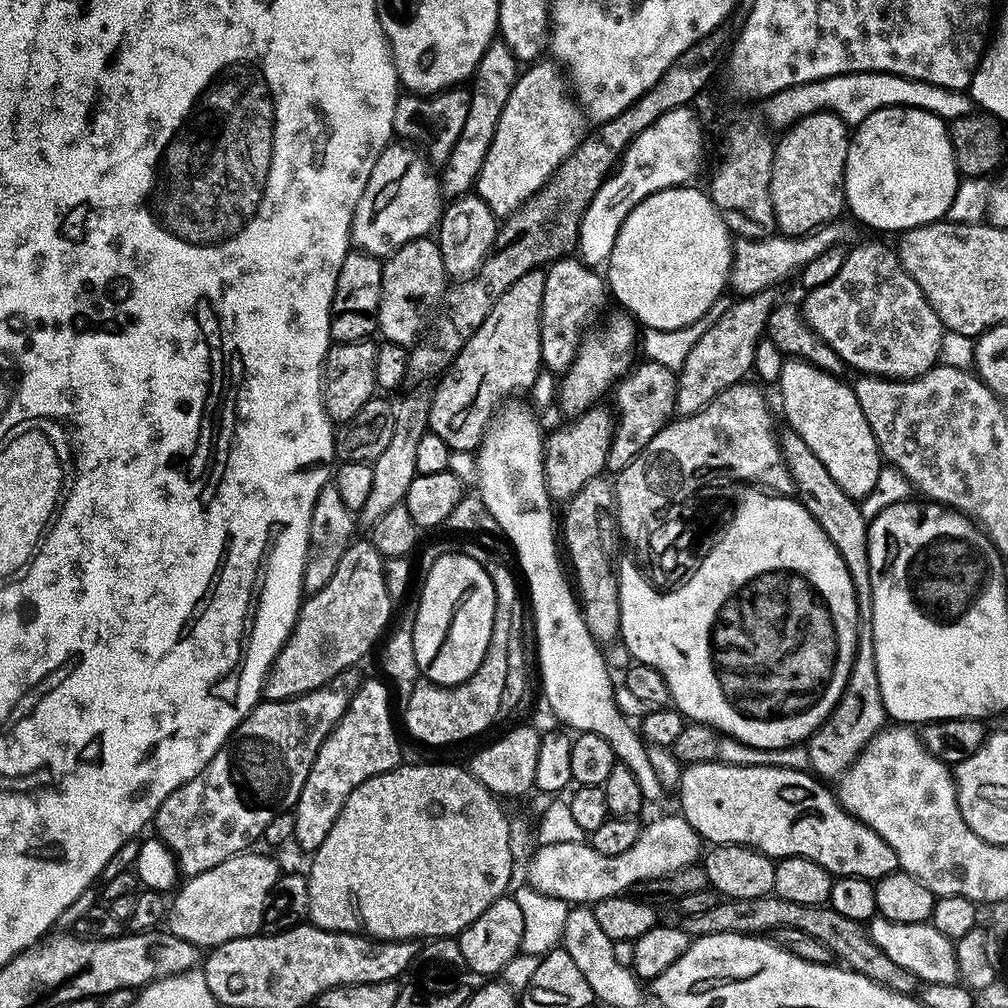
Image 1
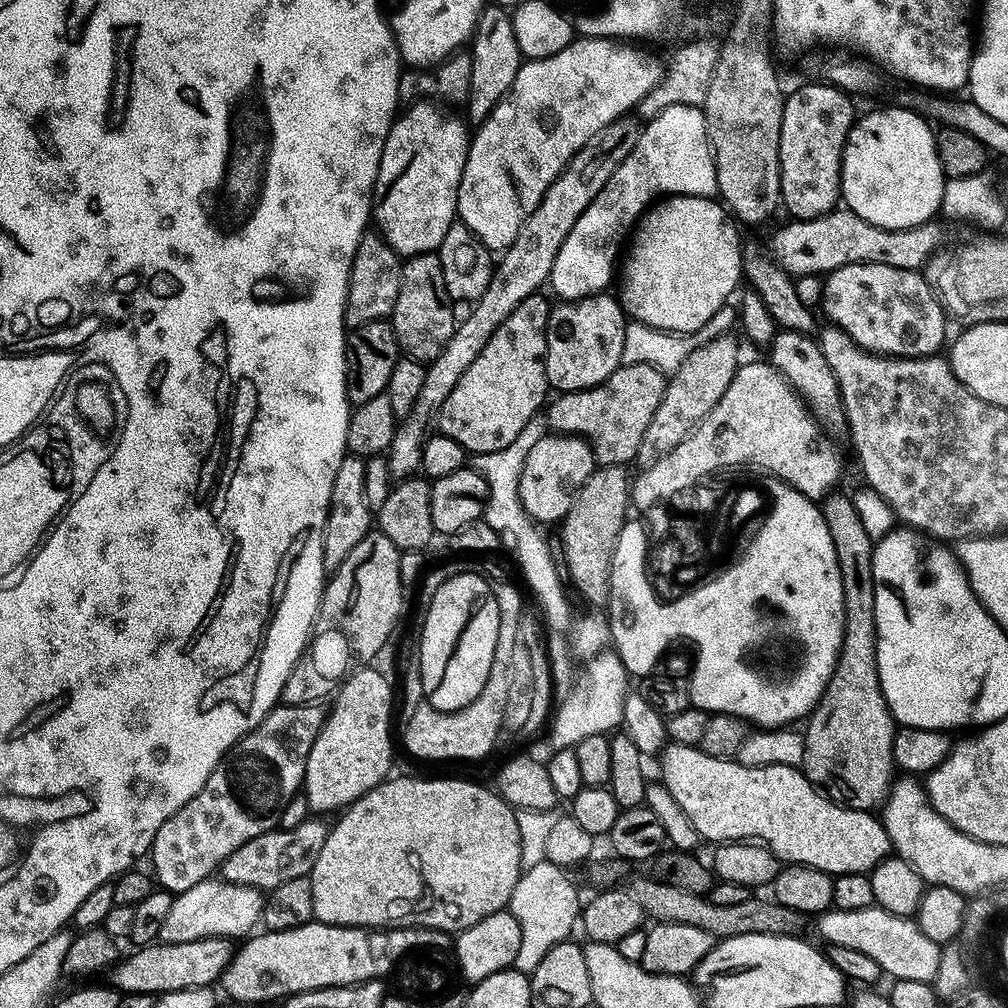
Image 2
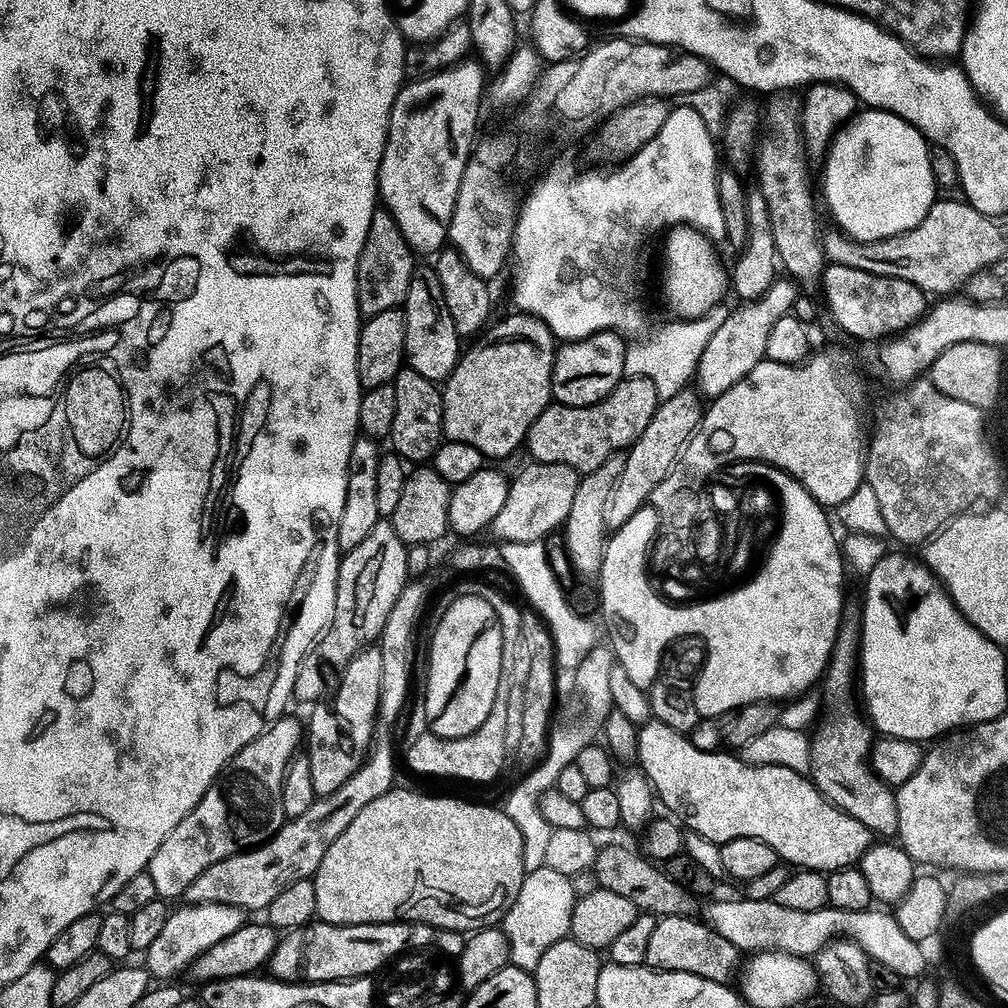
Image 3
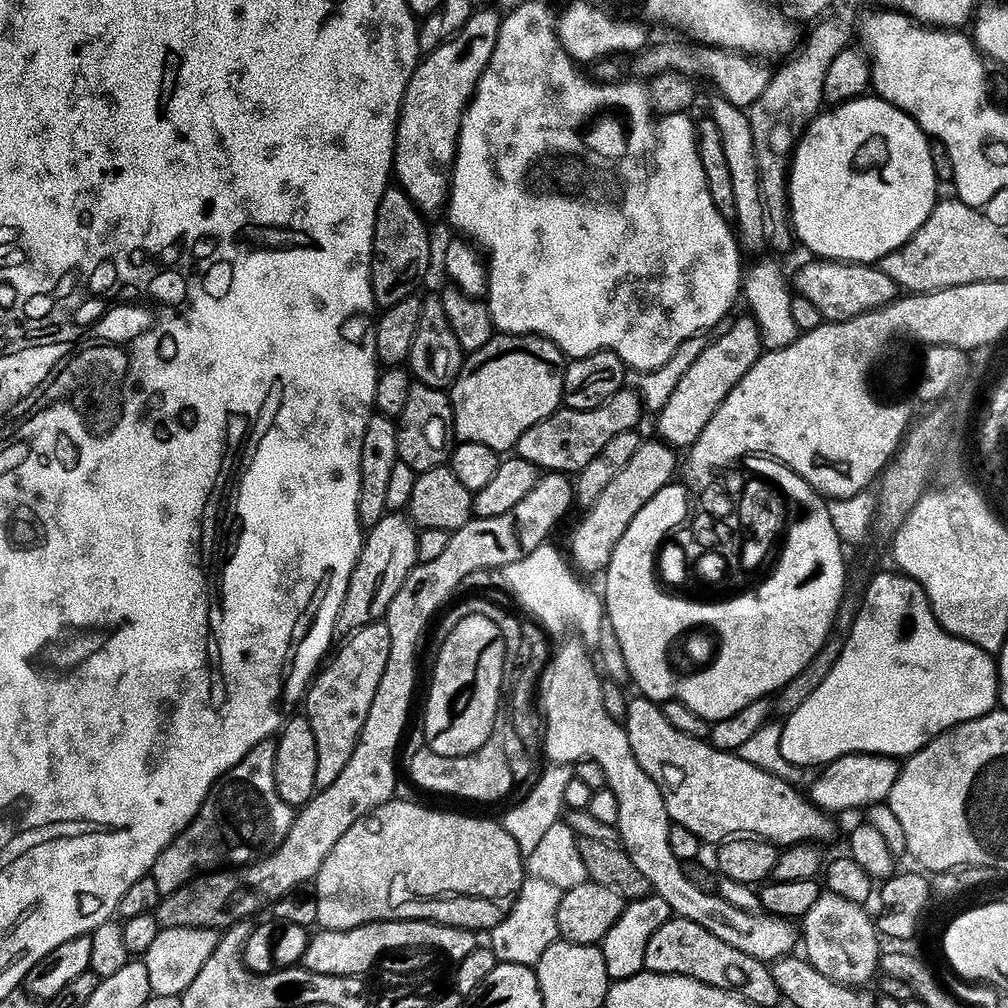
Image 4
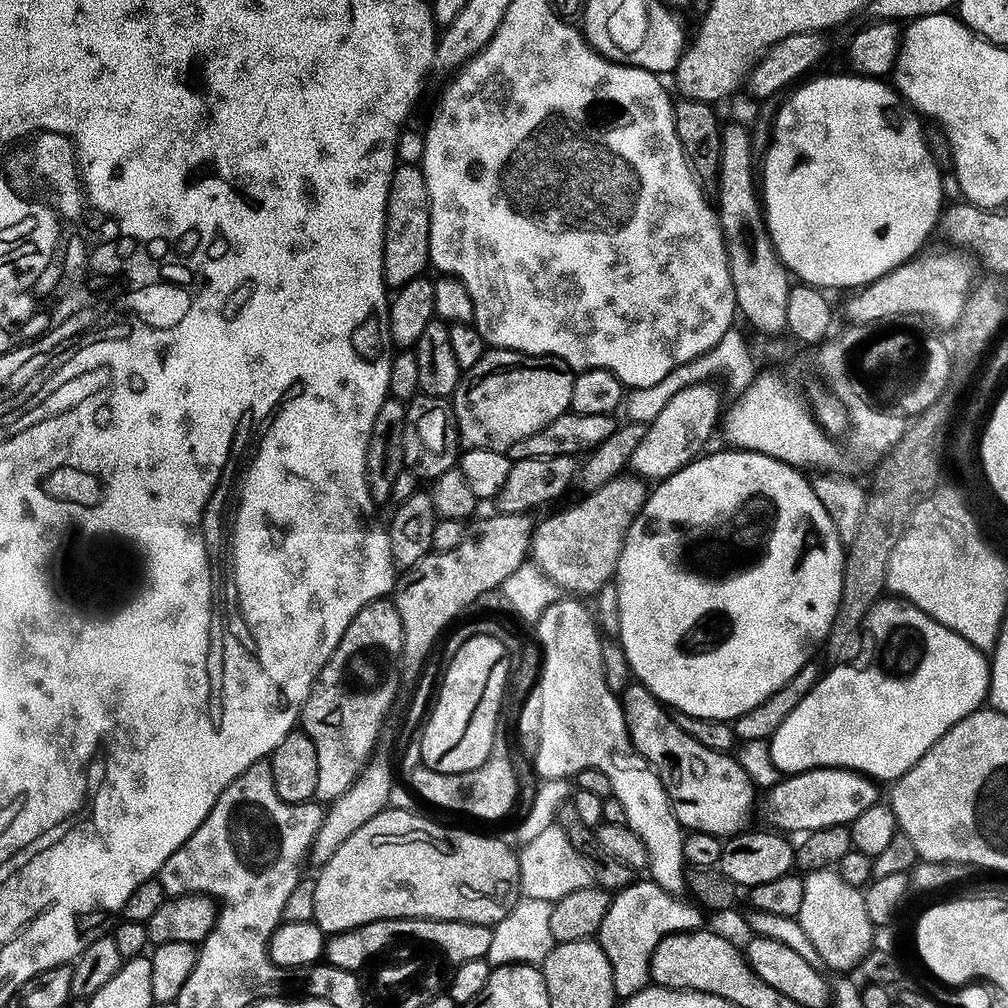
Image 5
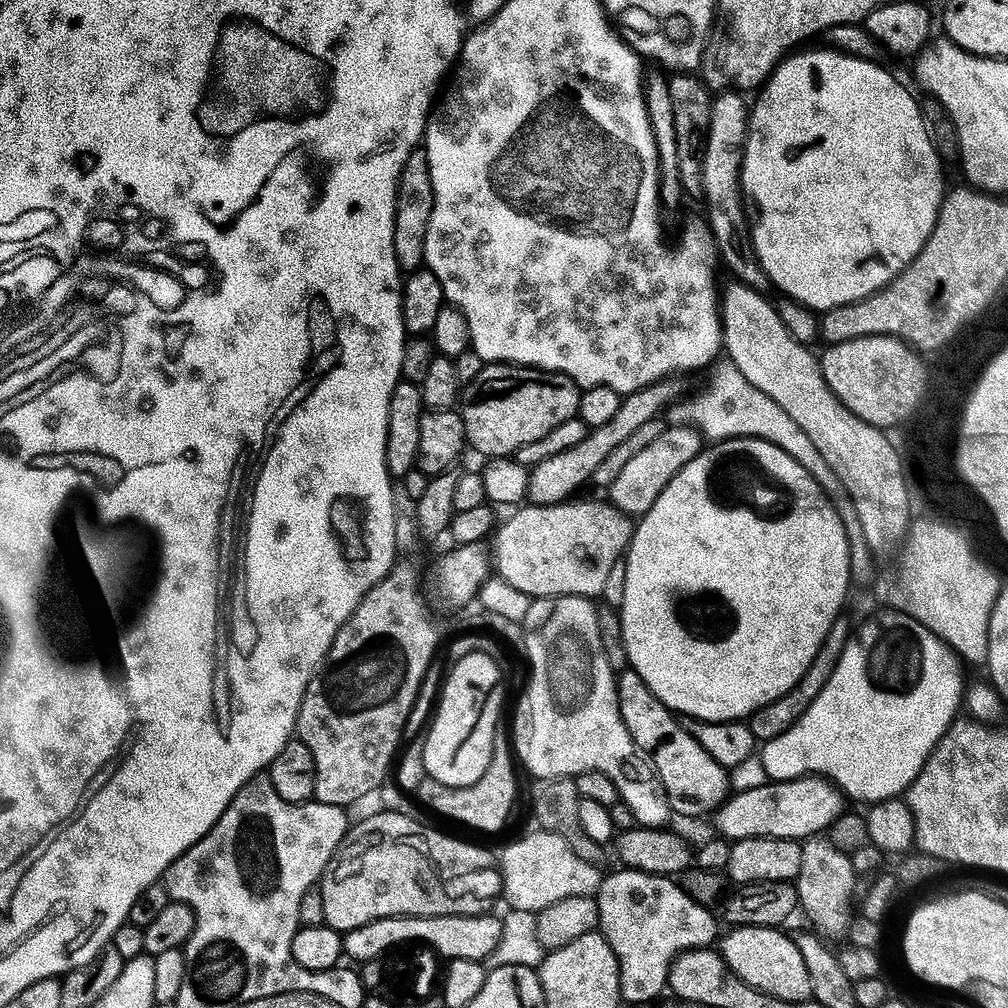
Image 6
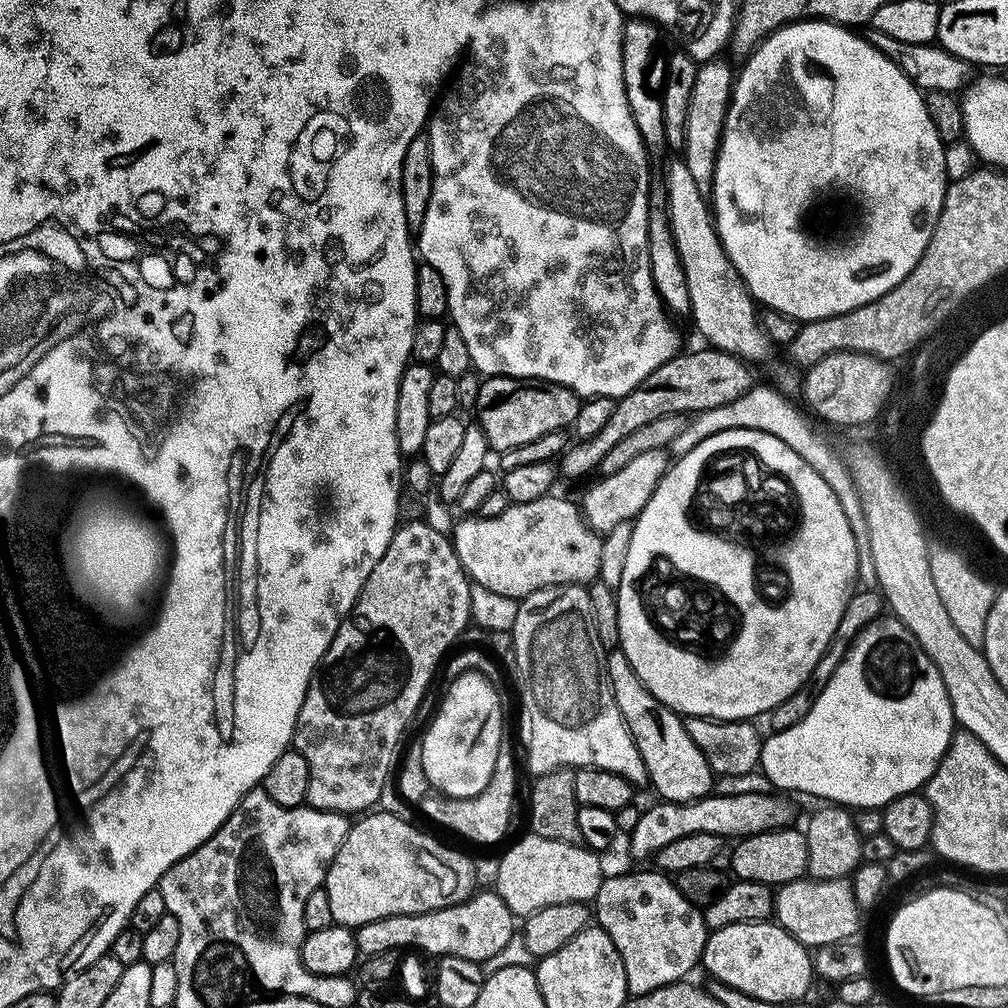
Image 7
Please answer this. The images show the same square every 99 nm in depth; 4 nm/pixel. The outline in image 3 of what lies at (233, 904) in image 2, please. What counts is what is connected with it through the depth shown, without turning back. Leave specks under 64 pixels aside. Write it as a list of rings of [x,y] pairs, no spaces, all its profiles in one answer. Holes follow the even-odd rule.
[[[185,903],[184,908],[169,911],[166,926],[158,933],[158,938],[150,942],[146,953],[146,968],[157,981],[168,982],[180,971],[187,969],[201,956],[214,942],[222,942],[234,930],[238,930],[246,923],[246,916],[241,909],[225,904],[190,904]]]

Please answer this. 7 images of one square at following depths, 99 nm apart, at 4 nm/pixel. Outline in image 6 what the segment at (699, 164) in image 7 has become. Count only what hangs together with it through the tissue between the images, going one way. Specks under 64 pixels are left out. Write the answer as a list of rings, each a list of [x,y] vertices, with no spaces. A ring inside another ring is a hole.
[[[724,90],[713,99],[708,130],[704,133],[698,184],[704,187],[704,200],[708,203],[706,223],[712,229],[712,238],[723,267],[725,264],[739,283],[764,290],[769,287],[770,281],[752,249],[750,224],[744,221],[746,200],[740,191],[740,157],[744,154],[744,135],[748,133],[750,111],[749,105],[744,105],[740,96],[743,95],[739,91]]]

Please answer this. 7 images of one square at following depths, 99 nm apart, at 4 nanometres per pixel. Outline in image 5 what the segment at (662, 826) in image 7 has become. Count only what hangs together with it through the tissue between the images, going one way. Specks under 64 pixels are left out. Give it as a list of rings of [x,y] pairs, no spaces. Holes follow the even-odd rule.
[[[811,768],[809,772],[798,772],[795,773],[795,775],[785,775],[783,778],[777,779],[776,784],[767,789],[766,796],[768,796],[768,812],[770,815],[772,815],[773,822],[777,824],[773,825],[775,825],[775,827],[784,834],[792,834],[792,831],[794,831],[795,828],[801,828],[801,833],[804,834],[809,832],[817,832],[819,828],[824,828],[824,820],[840,820],[845,826],[848,826],[851,825],[851,821],[849,820],[848,816],[858,818],[856,812],[862,814],[862,810],[866,810],[870,806],[874,806],[876,803],[878,803],[878,796],[876,796],[875,787],[877,788],[877,785],[873,783],[869,777],[858,772],[853,772],[851,768]]]

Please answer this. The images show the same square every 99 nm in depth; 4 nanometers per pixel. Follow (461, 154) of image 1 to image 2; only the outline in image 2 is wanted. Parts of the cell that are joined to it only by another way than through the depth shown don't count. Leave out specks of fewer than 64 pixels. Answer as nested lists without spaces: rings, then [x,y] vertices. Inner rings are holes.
[[[488,6],[480,13],[475,33],[470,41],[470,53],[473,69],[470,73],[470,90],[466,101],[469,116],[467,119],[479,122],[492,113],[494,106],[502,102],[510,86],[514,86],[514,78],[522,63],[518,42],[514,38],[511,15],[503,7]]]

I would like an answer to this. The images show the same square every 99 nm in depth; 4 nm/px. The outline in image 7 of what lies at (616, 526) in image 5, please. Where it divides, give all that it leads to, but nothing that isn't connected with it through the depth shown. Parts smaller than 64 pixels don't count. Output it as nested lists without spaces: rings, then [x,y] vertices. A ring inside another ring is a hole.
[[[549,494],[525,504],[509,503],[507,510],[498,514],[498,518],[485,518],[479,514],[460,518],[464,520],[457,522],[452,536],[450,532],[450,548],[458,554],[458,562],[462,562],[472,584],[486,586],[486,590],[494,590],[494,594],[523,598],[534,590],[555,584],[587,586],[599,577],[602,566],[601,537],[588,525],[577,505],[575,508],[570,501],[556,495]]]

